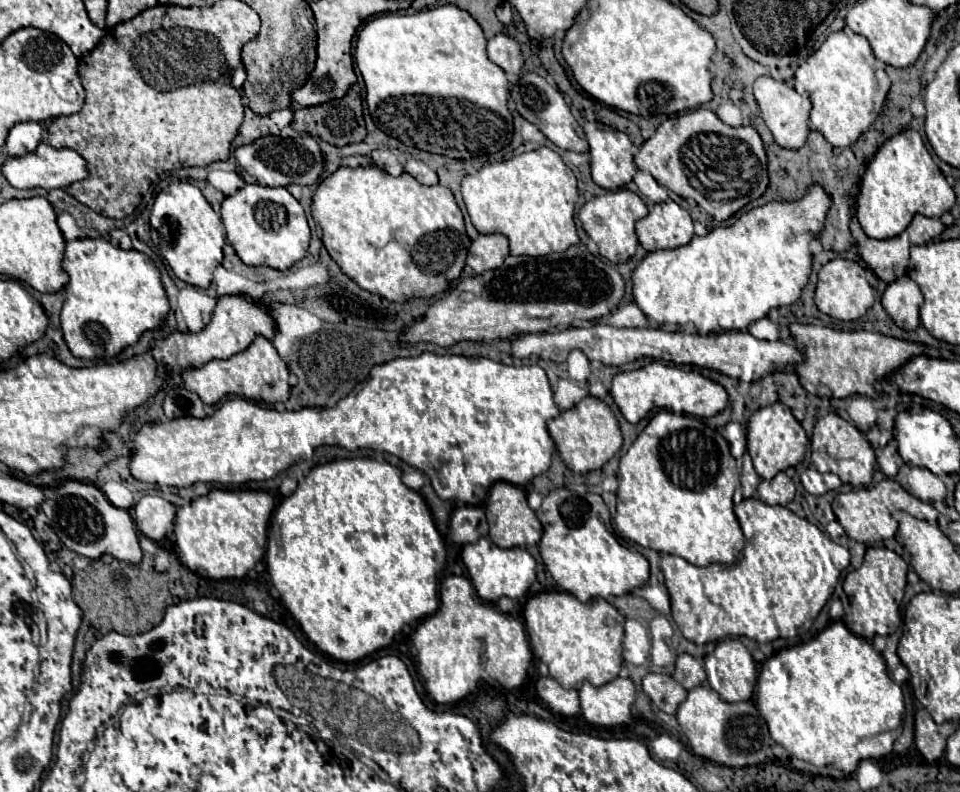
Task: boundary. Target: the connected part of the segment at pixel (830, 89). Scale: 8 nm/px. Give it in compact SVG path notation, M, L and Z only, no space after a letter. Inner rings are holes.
M844 28L830 34L824 44L796 70L794 88L798 94L806 92L812 102L812 128L818 130L832 146L846 148L854 144L882 112L882 104L890 90L890 78L884 72L884 66L878 66L876 70L876 56L868 40Z

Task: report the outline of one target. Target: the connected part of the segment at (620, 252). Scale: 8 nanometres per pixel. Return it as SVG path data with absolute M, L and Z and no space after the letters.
M622 188L622 190L606 192L602 196L592 198L590 202L586 202L580 208L578 218L580 218L586 234L598 244L600 254L604 258L608 258L612 264L620 264L620 262L626 262L634 256L634 252L638 248L638 238L636 238L636 232L634 232L634 224L640 218L644 218L646 214L648 214L648 208L642 202L642 198L638 194Z

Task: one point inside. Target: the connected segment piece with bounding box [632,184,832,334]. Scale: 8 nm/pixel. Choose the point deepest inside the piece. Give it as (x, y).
(733, 276)

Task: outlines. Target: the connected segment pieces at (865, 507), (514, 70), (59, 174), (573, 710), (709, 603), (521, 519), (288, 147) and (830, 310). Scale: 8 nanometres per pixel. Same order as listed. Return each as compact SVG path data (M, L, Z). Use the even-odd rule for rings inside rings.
M882 480L880 484L861 487L848 494L838 494L832 502L832 510L838 518L838 522L844 526L846 534L864 544L874 544L874 542L886 540L886 538L894 538L894 533L898 530L898 523L892 518L892 510L906 510L914 518L922 518L932 524L938 519L938 511L934 506L914 498L894 480Z
M498 34L488 40L488 58L500 66L506 74L518 74L522 70L522 56L520 56L520 44L510 38L508 34Z
M40 144L34 152L26 154L26 156L18 156L18 158L6 158L6 162L2 164L2 172L8 178L8 182L16 188L68 188L74 182L86 180L88 178L88 164L86 160L70 150L70 148L52 148L48 144Z
M538 678L536 680L536 690L538 696L556 712L562 716L574 716L580 712L580 700L576 690L566 690L562 688L554 678Z
M748 498L736 504L734 512L746 536L742 558L736 564L700 568L680 556L662 554L660 570L670 594L674 622L694 644L730 636L746 636L764 644L808 632L832 596L842 570L848 568L850 552L786 506L768 506L758 498Z
M496 482L492 486L488 502L486 502L486 518L490 524L492 542L502 548L512 548L512 546L526 548L526 546L538 544L542 538L542 532L544 532L534 510L528 506L526 492L514 484L508 484L508 482Z
M264 136L254 140L252 144L244 144L236 148L236 164L238 174L246 184L262 184L262 186L290 186L290 184L314 184L324 168L322 152L312 136L298 138L280 138L280 136Z
M836 258L836 260L830 260L818 272L816 306L820 308L820 312L836 320L858 320L868 312L872 304L874 304L874 288L866 280L866 268L860 266L858 262Z

